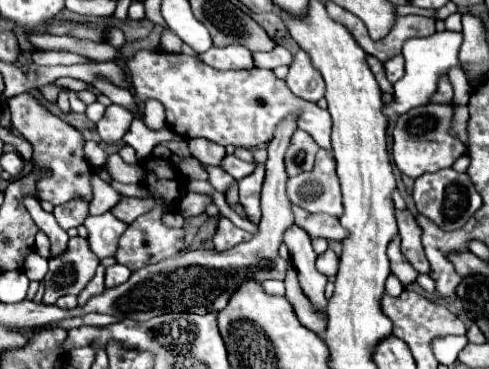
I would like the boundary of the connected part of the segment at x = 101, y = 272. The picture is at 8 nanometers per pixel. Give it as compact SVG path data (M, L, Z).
M99 265L95 277L93 277L93 279L87 283L87 287L81 291L81 295L79 295L79 305L85 305L85 301L87 301L89 297L95 297L97 293L103 293L103 289L105 289L103 277L105 277L105 267Z

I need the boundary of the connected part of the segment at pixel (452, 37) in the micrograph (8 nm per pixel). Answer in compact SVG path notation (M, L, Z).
M443 31L443 33L433 33L429 37L413 37L407 39L403 45L403 57L405 57L405 75L401 81L395 83L395 93L393 93L393 101L389 105L383 107L383 113L387 113L389 119L399 117L403 113L407 113L413 107L419 105L427 105L429 97L435 93L435 85L439 75L445 75L449 71L449 67L457 65L459 67L459 47L461 47L461 33L451 33L451 31Z

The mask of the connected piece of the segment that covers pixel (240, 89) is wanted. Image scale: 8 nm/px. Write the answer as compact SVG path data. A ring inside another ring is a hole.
M139 51L127 63L127 71L131 75L135 99L161 101L169 129L183 139L205 137L223 147L259 147L271 141L277 123L287 113L297 111L299 129L307 131L321 149L331 149L329 111L295 97L285 81L279 81L269 69L255 67L249 71L217 71L191 55Z

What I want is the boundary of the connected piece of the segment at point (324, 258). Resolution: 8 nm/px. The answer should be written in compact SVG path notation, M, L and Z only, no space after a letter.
M327 249L327 253L323 253L323 255L317 257L317 269L319 269L323 275L333 277L333 275L337 273L337 269L339 269L339 259L337 259L337 255L335 255L331 249Z

